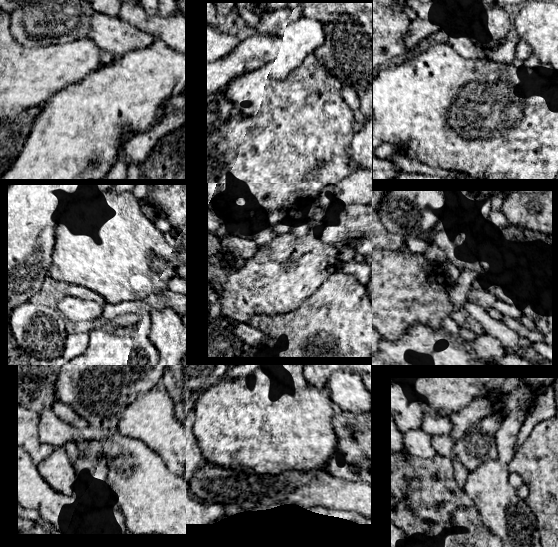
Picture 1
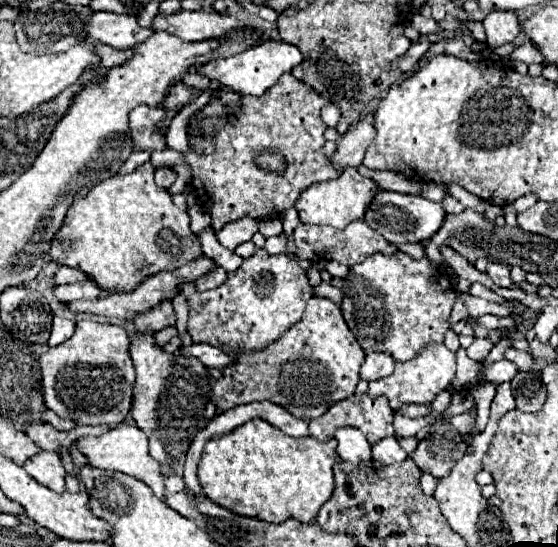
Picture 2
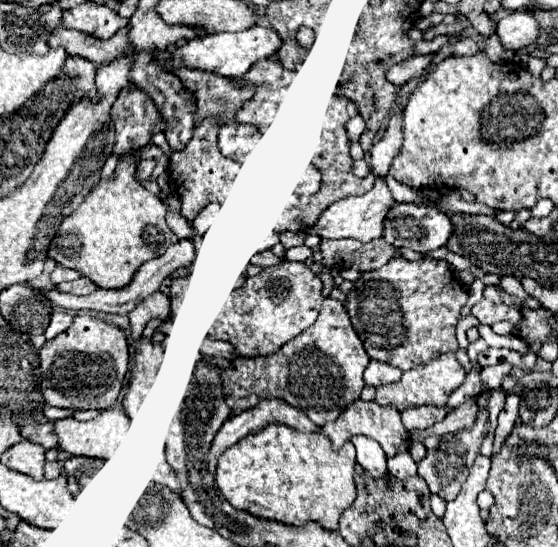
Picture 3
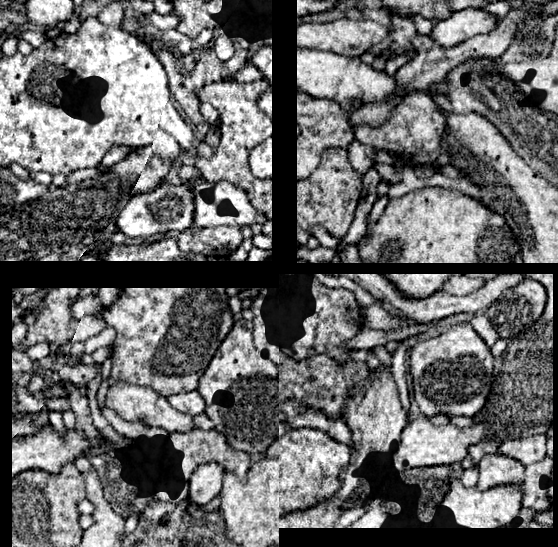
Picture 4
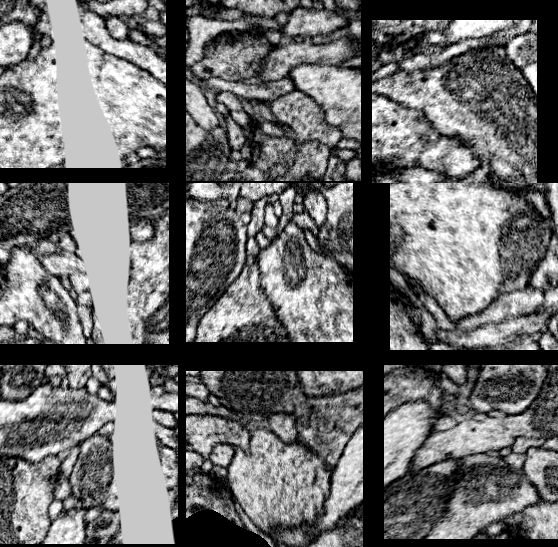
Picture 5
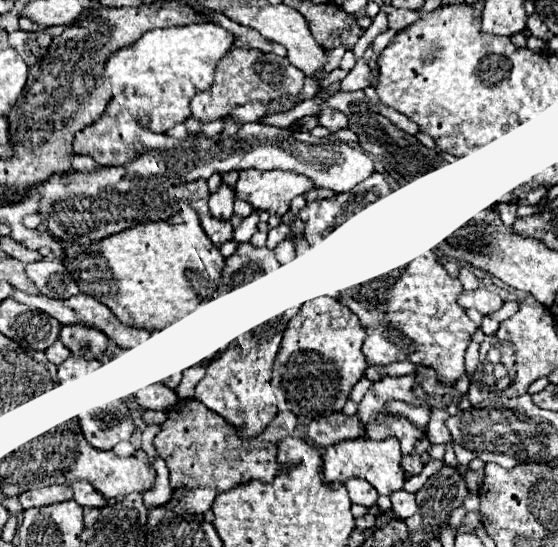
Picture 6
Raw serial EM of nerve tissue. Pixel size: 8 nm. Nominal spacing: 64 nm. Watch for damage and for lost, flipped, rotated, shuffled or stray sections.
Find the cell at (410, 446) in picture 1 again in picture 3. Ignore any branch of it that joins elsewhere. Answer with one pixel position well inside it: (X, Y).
(404, 466)

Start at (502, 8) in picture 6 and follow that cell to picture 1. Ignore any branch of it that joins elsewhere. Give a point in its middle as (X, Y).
(496, 20)

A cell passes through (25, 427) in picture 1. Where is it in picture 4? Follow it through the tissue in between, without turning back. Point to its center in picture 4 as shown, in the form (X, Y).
(526, 452)

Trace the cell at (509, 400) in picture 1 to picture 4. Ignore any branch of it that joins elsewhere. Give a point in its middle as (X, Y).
(131, 402)

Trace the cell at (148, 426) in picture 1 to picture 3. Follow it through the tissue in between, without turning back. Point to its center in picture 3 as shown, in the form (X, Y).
(109, 436)

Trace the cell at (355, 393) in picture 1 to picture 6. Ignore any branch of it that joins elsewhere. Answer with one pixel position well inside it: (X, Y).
(362, 493)

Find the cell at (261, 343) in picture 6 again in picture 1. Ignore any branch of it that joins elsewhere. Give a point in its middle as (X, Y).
(279, 280)

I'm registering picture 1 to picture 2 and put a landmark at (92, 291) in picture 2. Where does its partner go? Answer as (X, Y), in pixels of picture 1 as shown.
(101, 309)

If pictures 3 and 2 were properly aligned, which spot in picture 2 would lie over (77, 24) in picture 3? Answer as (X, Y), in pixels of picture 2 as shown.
(94, 30)

